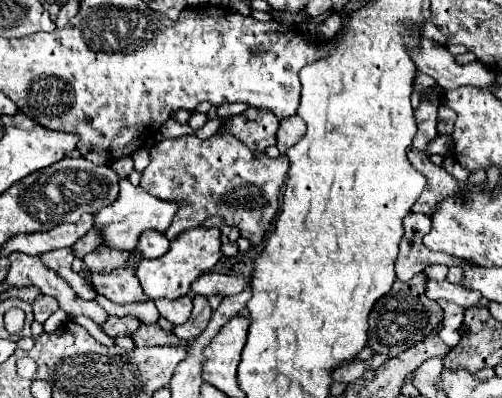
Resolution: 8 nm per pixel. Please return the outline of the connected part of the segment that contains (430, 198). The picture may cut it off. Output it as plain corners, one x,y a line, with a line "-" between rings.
409,147
407,157
411,165
427,179
421,197
413,205
415,213
431,215
435,211
435,205
443,201
443,197
451,197
451,193
461,193
461,185
457,183
457,179
449,175
443,167
433,165
425,153
419,153
415,147

